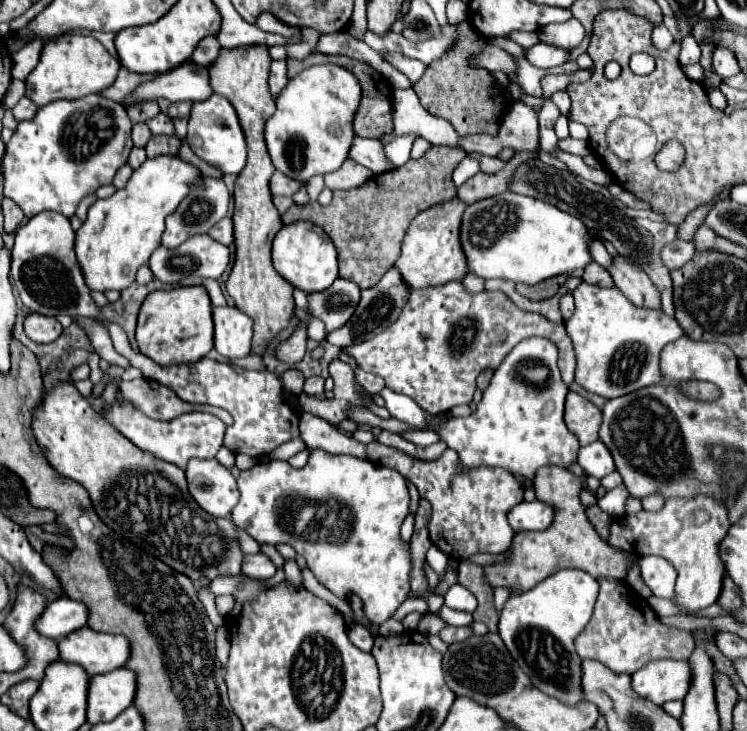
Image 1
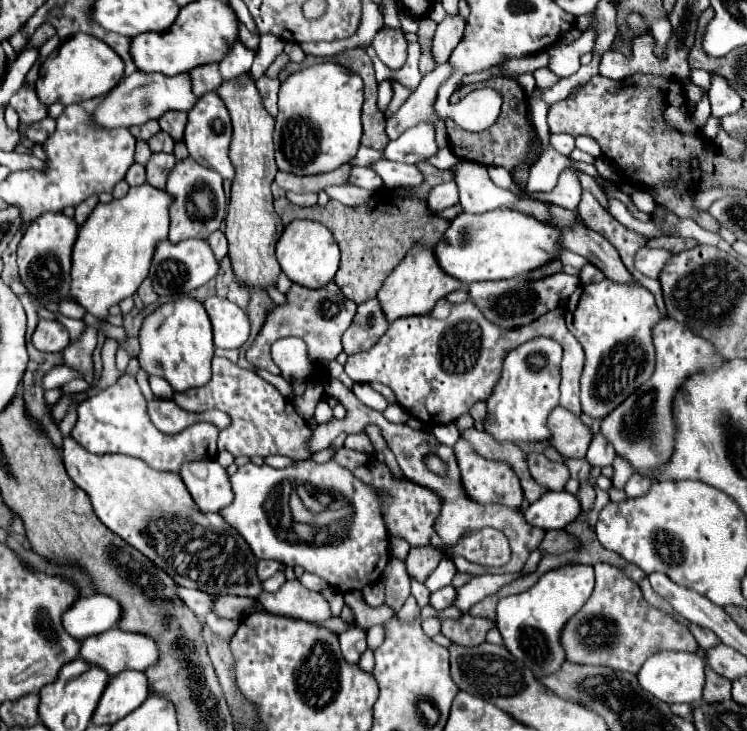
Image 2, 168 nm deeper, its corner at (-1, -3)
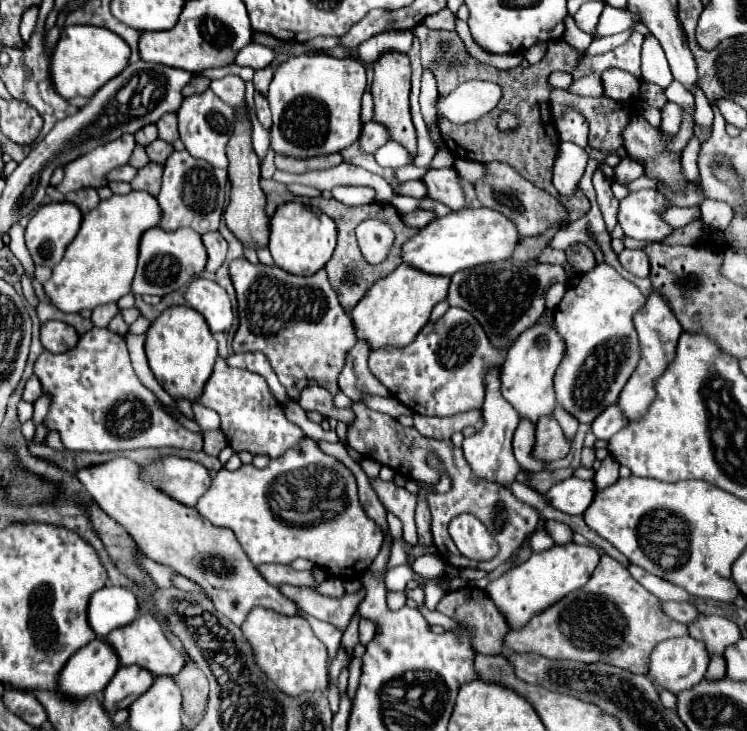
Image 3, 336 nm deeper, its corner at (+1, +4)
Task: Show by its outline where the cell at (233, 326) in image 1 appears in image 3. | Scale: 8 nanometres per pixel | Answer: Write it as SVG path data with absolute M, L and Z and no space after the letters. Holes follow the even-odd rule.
M193 279L193 283L185 293L185 301L189 307L197 309L205 317L213 333L223 333L233 327L235 315L231 299L227 291L219 287L215 281Z

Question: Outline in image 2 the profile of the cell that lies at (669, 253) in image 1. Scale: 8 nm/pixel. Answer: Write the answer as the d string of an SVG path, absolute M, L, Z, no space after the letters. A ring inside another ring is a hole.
M641 248L635 254L635 268L647 278L657 278L669 258L671 258L671 252L667 252L667 250Z

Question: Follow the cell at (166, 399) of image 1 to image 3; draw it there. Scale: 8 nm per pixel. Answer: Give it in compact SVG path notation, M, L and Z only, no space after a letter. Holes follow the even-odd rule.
M193 403L193 413L195 413L197 425L199 425L203 431L219 429L219 415L217 415L217 411L207 409L207 407L201 407L199 403Z

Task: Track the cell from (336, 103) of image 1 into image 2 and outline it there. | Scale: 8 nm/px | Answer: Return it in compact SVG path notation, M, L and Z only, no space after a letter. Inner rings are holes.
M313 64L291 74L285 82L281 82L279 90L279 114L275 118L275 162L283 172L291 172L297 176L321 174L339 168L355 158L359 142L361 142L361 104L363 104L363 80L359 74L347 70L341 64Z

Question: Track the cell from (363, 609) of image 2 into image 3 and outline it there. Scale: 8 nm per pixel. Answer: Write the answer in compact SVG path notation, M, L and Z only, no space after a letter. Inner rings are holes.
M361 619L361 623L359 623L359 641L369 643L373 635L375 635L375 625L369 619Z

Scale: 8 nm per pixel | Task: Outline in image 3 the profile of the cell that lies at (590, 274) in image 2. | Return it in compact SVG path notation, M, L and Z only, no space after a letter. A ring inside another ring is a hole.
M571 245L567 249L567 259L569 259L569 265L577 271L577 273L587 273L591 271L597 261L595 261L595 255L591 253L589 247L585 245Z

